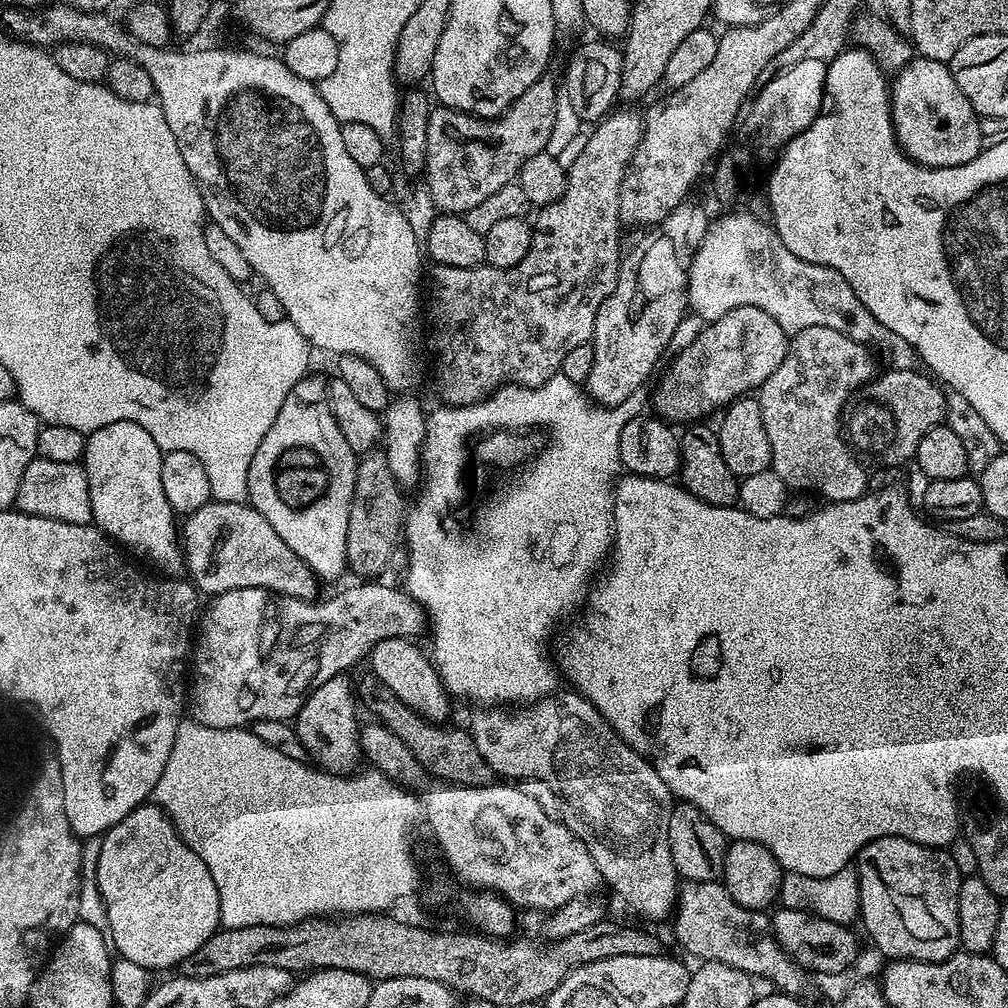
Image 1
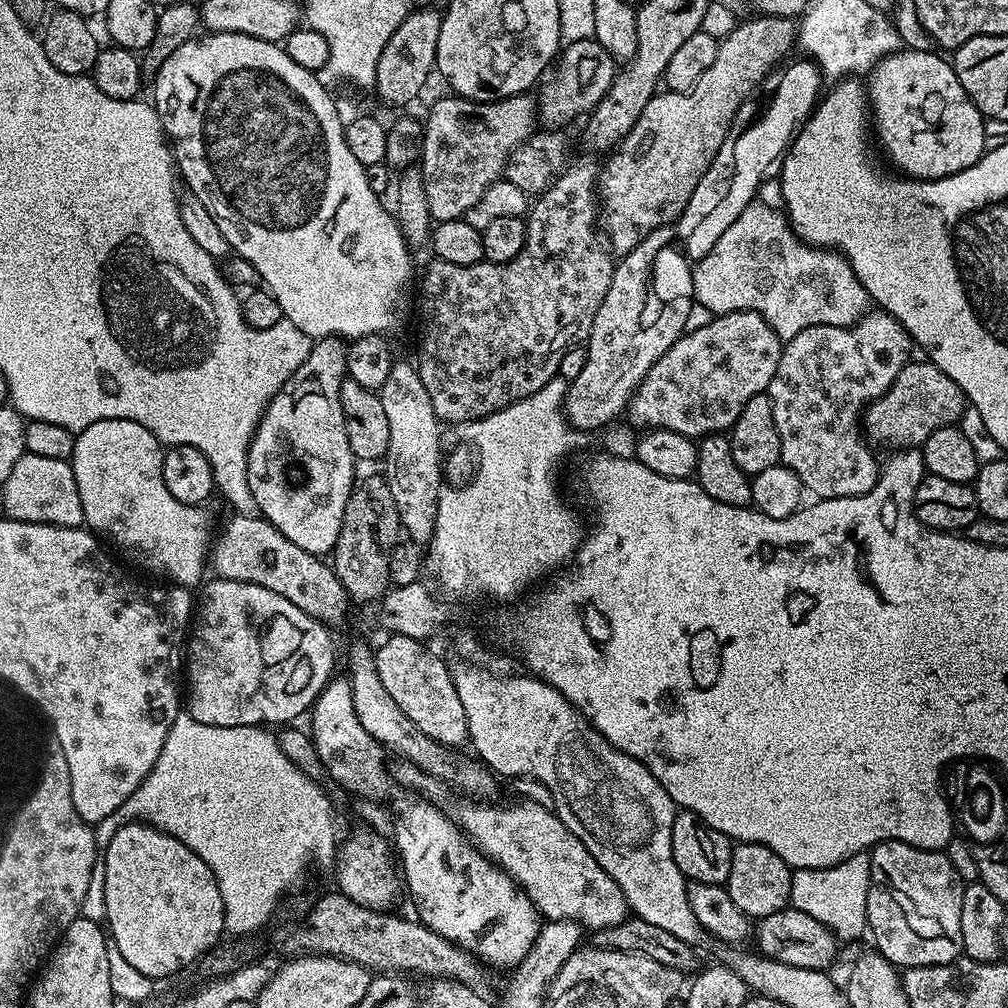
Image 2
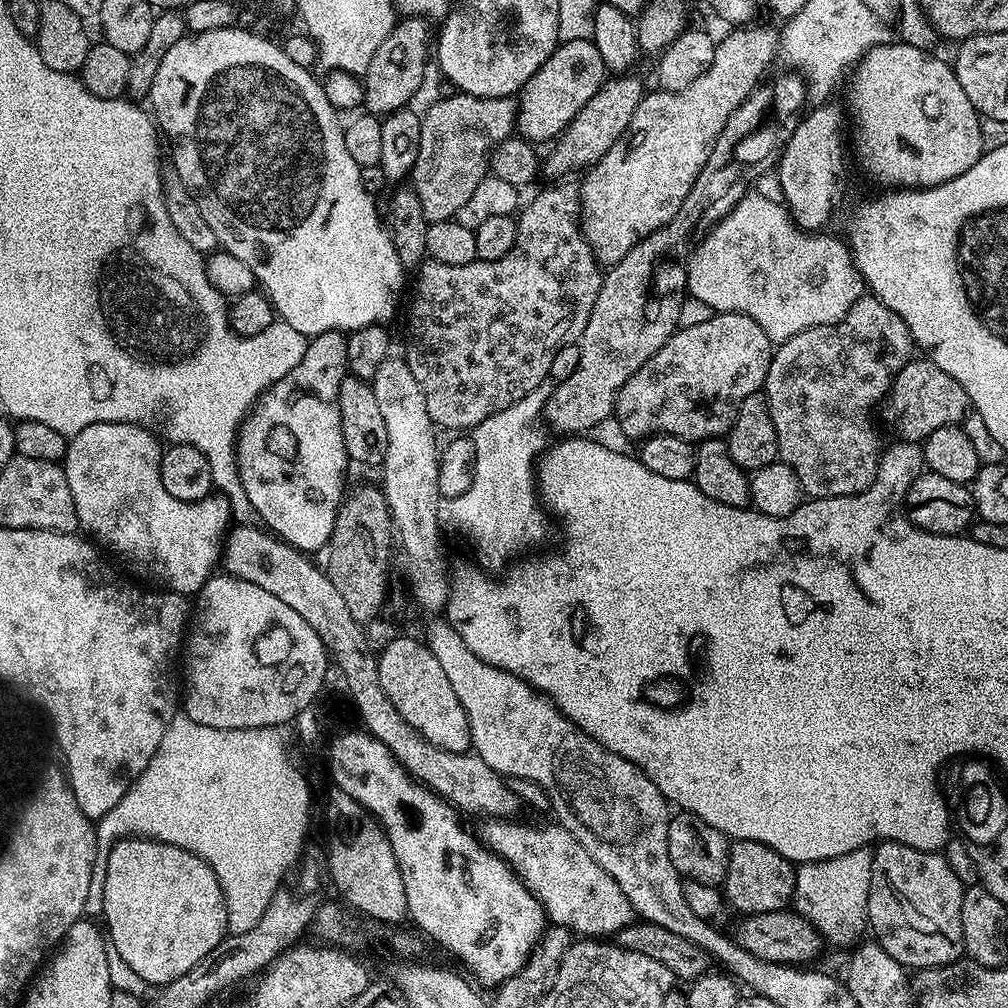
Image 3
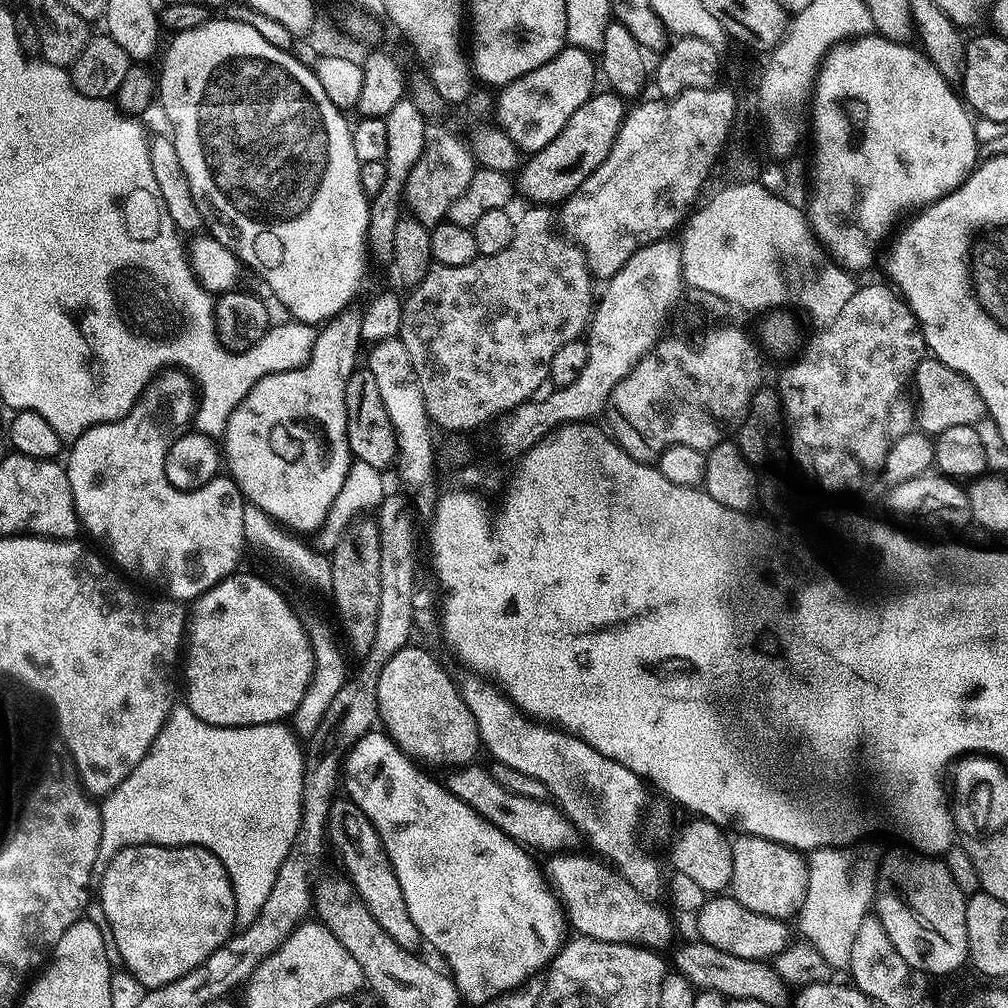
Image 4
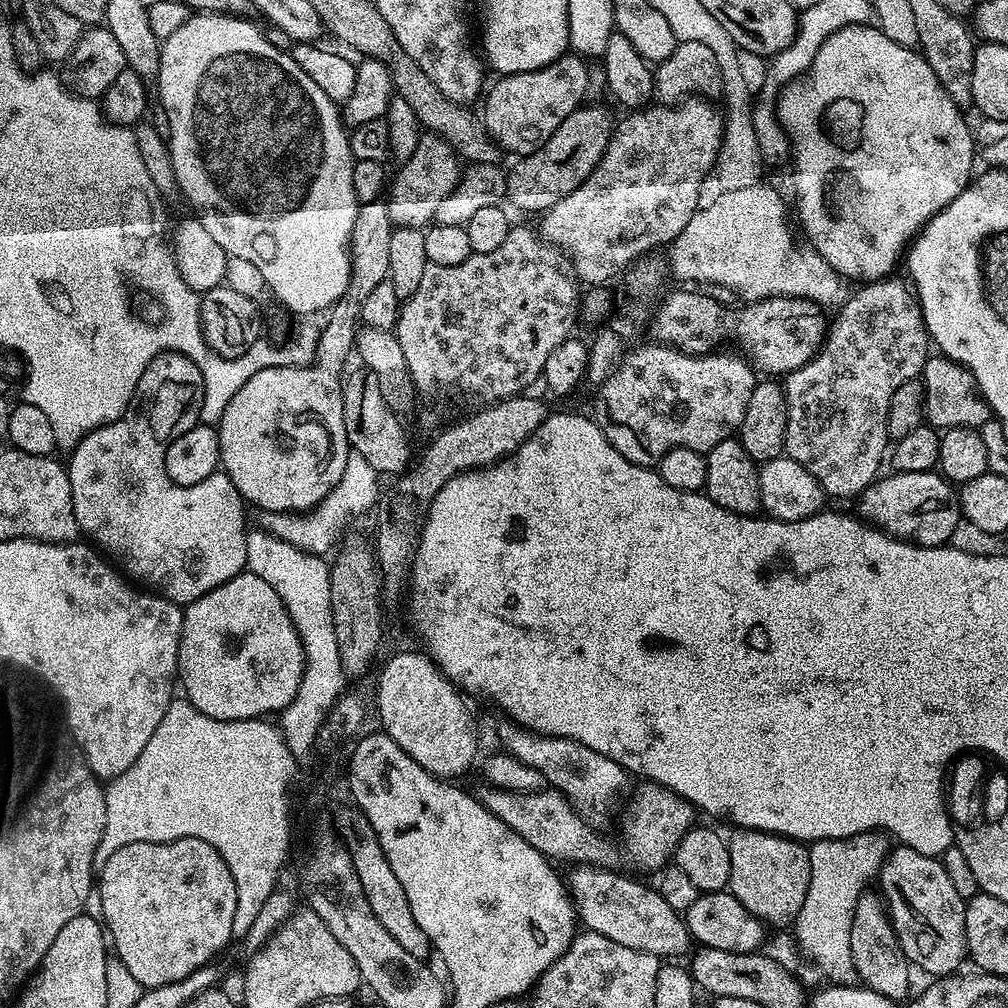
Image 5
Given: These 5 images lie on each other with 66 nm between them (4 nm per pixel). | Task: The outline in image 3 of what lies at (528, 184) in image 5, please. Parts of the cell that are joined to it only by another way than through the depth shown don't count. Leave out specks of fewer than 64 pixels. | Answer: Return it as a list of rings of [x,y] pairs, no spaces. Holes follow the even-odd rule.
[[[624,74],[619,78],[605,79],[594,98],[590,98],[590,102],[586,102],[586,106],[582,106],[582,110],[574,114],[568,127],[551,145],[552,153],[545,160],[543,157],[542,172],[552,179],[549,181],[559,181],[556,180],[559,176],[568,176],[571,172],[583,173],[597,164],[606,154],[606,150],[610,150],[610,146],[614,146],[614,142],[618,142],[618,138],[624,136],[626,126],[630,126],[630,118],[634,118],[634,110],[638,110],[646,94],[646,88],[643,88],[634,77],[632,74]]]

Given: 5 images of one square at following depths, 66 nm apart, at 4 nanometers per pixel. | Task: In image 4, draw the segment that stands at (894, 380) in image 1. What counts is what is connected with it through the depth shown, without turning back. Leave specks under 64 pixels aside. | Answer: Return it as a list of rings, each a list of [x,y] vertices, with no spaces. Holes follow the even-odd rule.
[[[925,358],[920,361],[910,377],[911,387],[916,387],[916,424],[921,432],[935,438],[950,426],[975,426],[985,419],[986,409],[978,390],[962,374],[950,370],[941,360]]]

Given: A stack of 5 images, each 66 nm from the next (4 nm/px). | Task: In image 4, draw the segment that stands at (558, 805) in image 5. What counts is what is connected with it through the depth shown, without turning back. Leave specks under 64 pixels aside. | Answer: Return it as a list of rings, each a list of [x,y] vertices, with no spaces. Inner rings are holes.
[[[473,762],[456,766],[446,779],[446,786],[466,806],[470,806],[486,822],[490,822],[498,830],[505,832],[512,841],[520,846],[546,848],[550,854],[567,849],[572,839],[577,839],[578,833],[569,822],[568,817],[552,802],[541,802],[534,798],[522,798],[522,794],[507,792],[496,781],[487,767],[479,768],[479,763]]]

